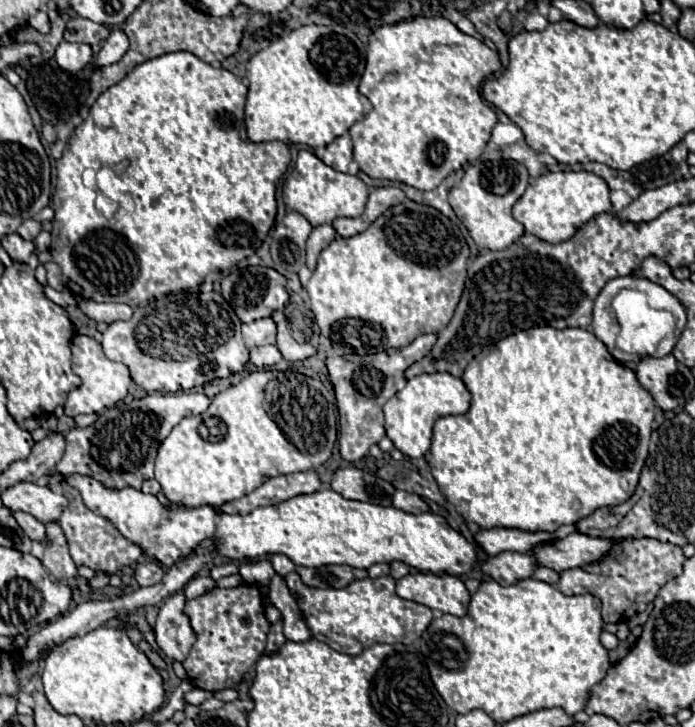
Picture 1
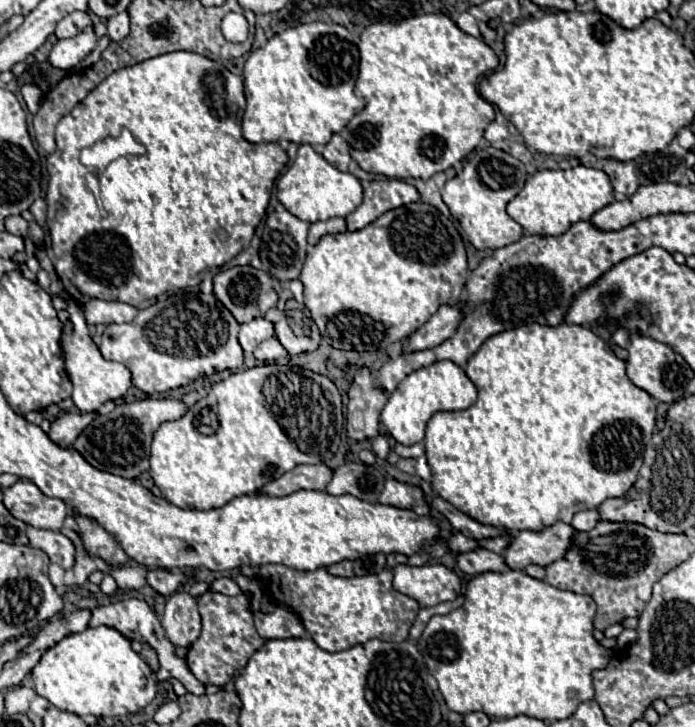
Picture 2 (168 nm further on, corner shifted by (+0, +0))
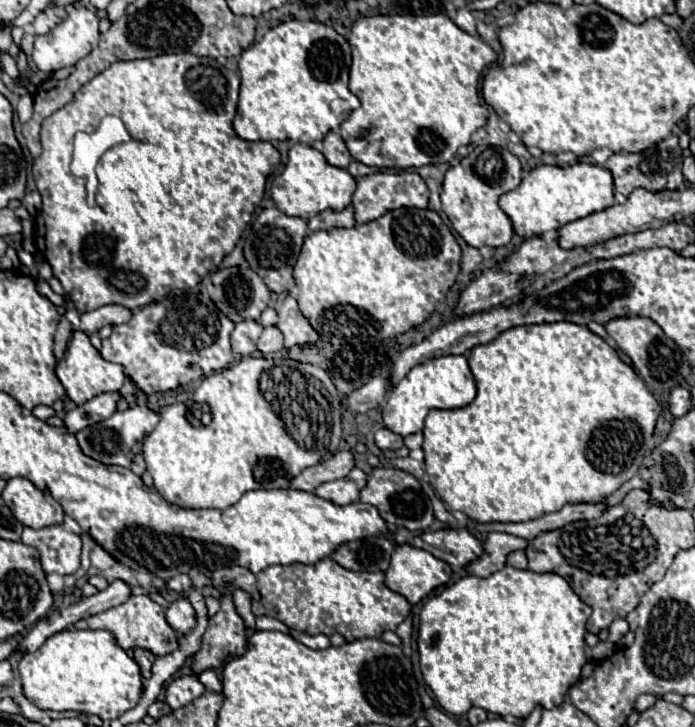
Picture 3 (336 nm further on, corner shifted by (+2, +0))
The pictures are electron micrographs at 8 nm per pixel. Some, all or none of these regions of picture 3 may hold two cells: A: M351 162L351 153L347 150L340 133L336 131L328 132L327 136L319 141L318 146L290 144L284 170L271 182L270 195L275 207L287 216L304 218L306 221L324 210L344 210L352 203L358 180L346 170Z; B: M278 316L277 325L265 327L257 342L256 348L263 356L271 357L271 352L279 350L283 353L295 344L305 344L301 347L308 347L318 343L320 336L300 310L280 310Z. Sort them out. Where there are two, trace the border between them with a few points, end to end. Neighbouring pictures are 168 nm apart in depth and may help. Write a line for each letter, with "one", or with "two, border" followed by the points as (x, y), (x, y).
A: two, border (317, 146), (322, 155), (331, 164), (345, 169)
B: two, border (276, 326), (282, 333), (283, 348), (285, 350)

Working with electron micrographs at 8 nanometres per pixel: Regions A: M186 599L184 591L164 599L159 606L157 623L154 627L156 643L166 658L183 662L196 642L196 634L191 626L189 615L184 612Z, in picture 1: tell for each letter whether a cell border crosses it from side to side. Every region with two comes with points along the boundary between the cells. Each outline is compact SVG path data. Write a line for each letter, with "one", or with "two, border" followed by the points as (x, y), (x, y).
A: one

